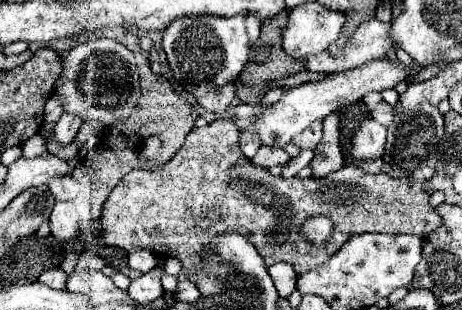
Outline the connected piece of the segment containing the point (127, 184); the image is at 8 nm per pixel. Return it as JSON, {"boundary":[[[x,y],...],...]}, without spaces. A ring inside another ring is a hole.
{"boundary":[[[216,119],[214,123],[208,123],[202,129],[192,129],[182,145],[182,149],[160,169],[152,171],[130,171],[124,175],[124,179],[114,187],[110,193],[104,211],[102,211],[102,237],[108,246],[116,246],[124,249],[127,258],[130,253],[138,249],[148,249],[156,255],[170,255],[182,261],[182,271],[186,273],[188,281],[194,283],[196,277],[196,265],[202,261],[200,257],[200,229],[196,225],[200,211],[208,207],[222,209],[222,223],[228,231],[236,231],[244,235],[256,251],[262,255],[264,265],[270,267],[274,263],[286,261],[296,269],[296,275],[304,275],[310,269],[316,269],[324,261],[328,261],[340,247],[356,233],[414,233],[420,237],[430,235],[430,231],[436,231],[442,225],[442,217],[436,213],[434,207],[430,207],[430,193],[424,189],[420,181],[414,179],[394,179],[386,173],[368,175],[358,167],[346,165],[334,173],[328,175],[328,179],[284,179],[274,177],[268,169],[254,167],[254,163],[240,151],[238,145],[240,131],[234,121],[230,119]],[[194,165],[204,171],[206,175],[196,175],[194,179]],[[314,215],[326,215],[334,221],[334,237],[332,241],[324,245],[312,245],[310,241],[304,241],[300,237],[300,227],[306,219]]]}

